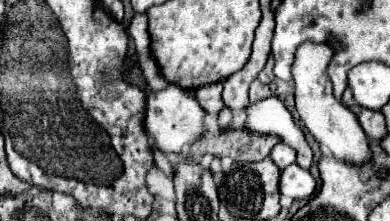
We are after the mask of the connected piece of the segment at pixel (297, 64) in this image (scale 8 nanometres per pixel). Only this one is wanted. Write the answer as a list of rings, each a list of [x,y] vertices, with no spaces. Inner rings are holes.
[[[301,44],[301,48],[297,50],[297,60],[293,62],[297,112],[319,146],[325,152],[331,152],[333,158],[341,162],[367,162],[371,158],[369,138],[357,122],[357,116],[339,100],[335,100],[329,76],[325,76],[325,64],[329,64],[329,56],[333,56],[333,52],[329,52],[325,44]]]

